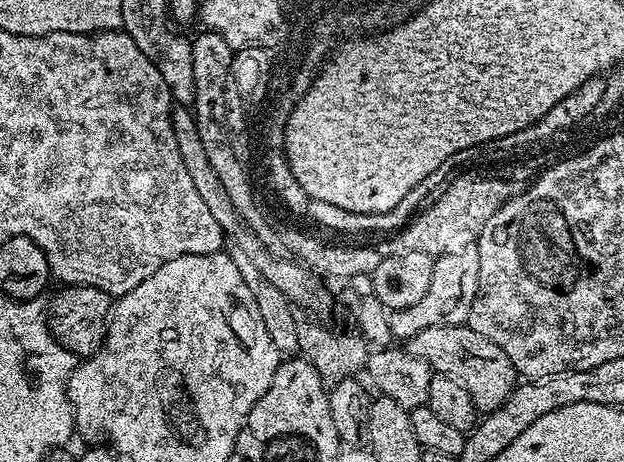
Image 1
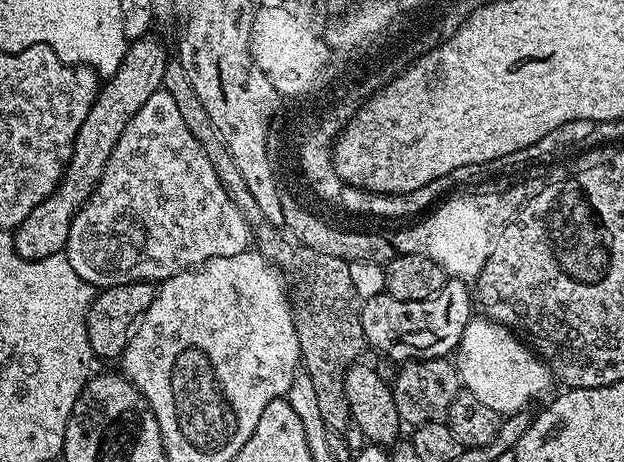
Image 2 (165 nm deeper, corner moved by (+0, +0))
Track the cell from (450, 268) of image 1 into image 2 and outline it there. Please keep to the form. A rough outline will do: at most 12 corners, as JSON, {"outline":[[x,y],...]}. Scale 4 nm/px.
{"outline":[[435,296],[361,303],[369,349],[399,362],[455,353],[474,296]]}

